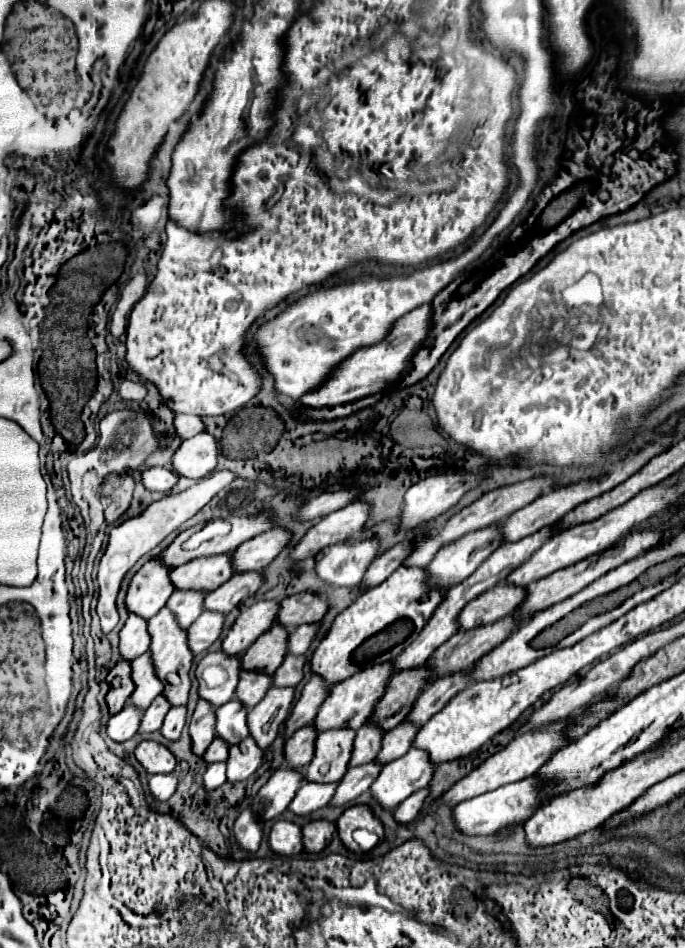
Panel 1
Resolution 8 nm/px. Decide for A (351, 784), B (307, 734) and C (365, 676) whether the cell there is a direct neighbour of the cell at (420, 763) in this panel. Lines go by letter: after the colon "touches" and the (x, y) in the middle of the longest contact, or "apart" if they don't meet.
A: touches (376, 778)
B: apart
C: apart

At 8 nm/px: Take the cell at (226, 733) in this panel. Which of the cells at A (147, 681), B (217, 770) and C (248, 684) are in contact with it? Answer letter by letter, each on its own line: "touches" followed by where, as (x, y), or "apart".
A: apart
B: apart
C: touches (241, 703)

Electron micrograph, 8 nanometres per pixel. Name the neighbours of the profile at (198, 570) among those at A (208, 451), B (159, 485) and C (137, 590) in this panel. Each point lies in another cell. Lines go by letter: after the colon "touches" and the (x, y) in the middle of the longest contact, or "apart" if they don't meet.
A: apart
B: apart
C: touches (171, 580)

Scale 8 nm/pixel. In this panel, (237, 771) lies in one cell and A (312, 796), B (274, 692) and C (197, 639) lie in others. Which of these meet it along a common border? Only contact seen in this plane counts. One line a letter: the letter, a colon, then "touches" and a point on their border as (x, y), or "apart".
A: apart
B: touches (257, 743)
C: apart

